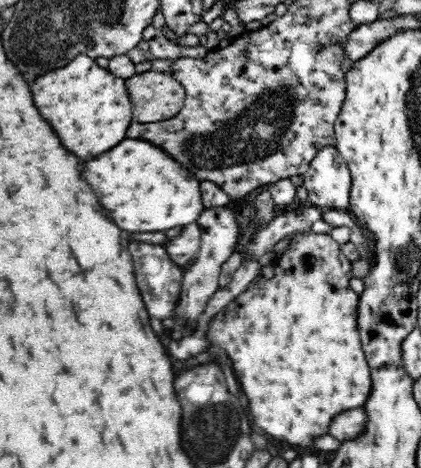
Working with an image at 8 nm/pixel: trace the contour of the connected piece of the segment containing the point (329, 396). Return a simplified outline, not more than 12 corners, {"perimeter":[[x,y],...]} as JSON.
{"perimeter":[[338,233],[207,325],[253,423],[313,447],[372,392]]}

